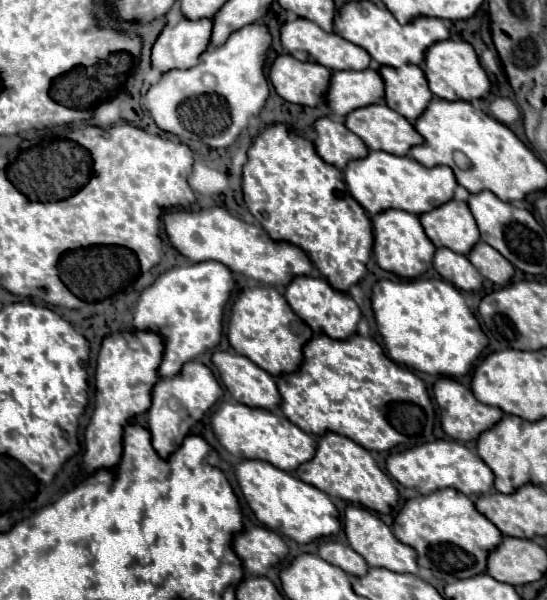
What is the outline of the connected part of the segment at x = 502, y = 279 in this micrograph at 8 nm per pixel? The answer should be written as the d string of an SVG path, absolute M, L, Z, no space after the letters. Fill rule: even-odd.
M476 242L468 256L478 272L498 286L506 286L514 276L514 266L486 242Z

